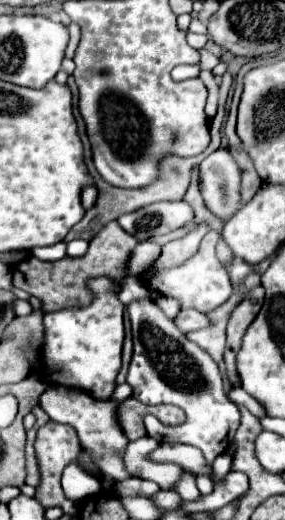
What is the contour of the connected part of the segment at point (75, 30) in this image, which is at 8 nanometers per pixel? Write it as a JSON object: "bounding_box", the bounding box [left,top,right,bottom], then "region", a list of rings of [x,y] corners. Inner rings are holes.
{"bounding_box":[66,24,80,58],"region":[[[70,24],[68,26],[68,30],[70,30],[70,44],[68,44],[68,48],[66,48],[66,58],[74,58],[74,52],[76,52],[76,48],[78,48],[78,42],[80,42],[80,28],[78,28],[78,24]]]}

